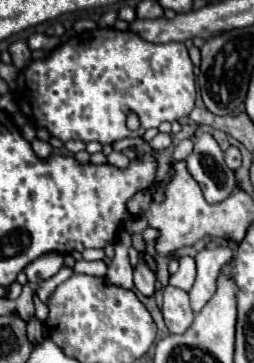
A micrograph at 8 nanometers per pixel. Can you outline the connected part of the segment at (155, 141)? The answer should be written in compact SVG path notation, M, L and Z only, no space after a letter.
M158 132L152 140L150 140L150 146L152 146L152 150L164 150L164 148L168 148L172 144L172 136L170 134L162 134L162 132Z

